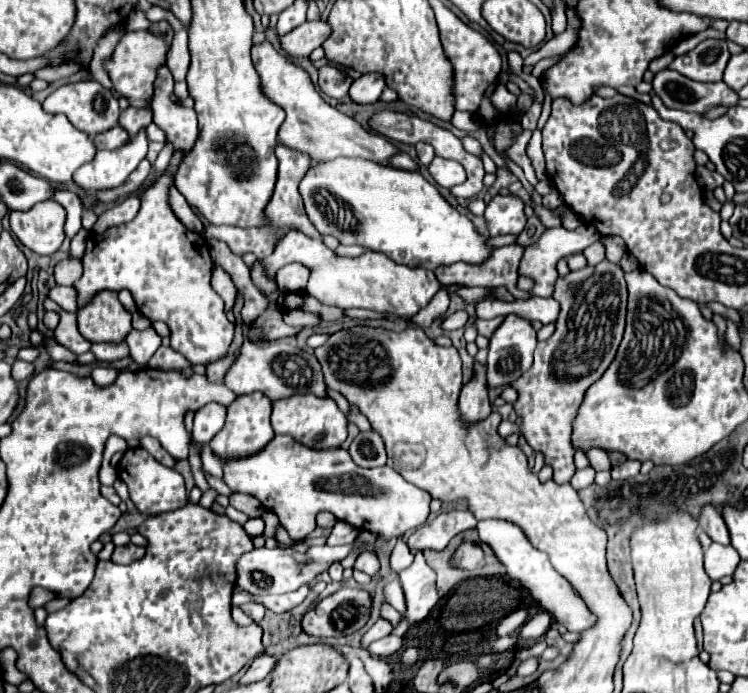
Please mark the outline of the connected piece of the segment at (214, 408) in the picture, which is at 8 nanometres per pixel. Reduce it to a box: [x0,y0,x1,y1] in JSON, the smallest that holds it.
[193,404,225,446]

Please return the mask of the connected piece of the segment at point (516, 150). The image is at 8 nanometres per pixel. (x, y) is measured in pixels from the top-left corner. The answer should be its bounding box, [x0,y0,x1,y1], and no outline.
[505,130,537,186]

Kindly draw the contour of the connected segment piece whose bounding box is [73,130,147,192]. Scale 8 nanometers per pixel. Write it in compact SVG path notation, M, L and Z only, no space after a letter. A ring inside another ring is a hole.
M145 130L119 150L99 150L95 160L81 166L73 180L85 192L99 192L121 186L147 154Z

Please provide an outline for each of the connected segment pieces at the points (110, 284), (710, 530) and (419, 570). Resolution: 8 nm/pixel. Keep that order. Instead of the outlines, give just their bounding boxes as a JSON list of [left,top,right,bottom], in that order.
[[73,174,235,364],[697,504,731,544],[399,552,441,622]]

